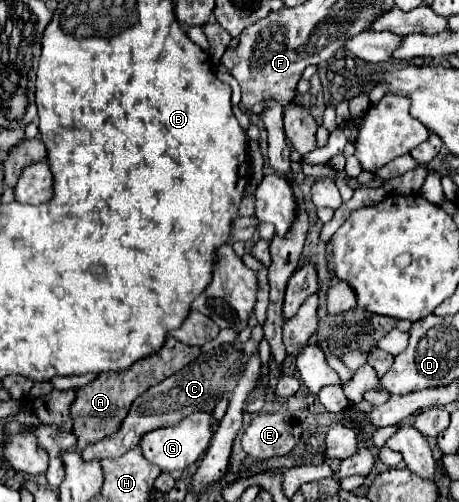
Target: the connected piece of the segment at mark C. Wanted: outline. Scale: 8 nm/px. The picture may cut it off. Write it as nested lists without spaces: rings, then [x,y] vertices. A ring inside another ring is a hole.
[[[255,326],[251,338],[241,344],[239,340],[235,340],[233,344],[221,344],[217,348],[213,348],[211,352],[201,354],[197,360],[193,360],[191,364],[187,364],[185,368],[181,368],[181,372],[169,376],[167,380],[163,380],[161,384],[155,384],[153,388],[149,388],[145,394],[141,394],[129,408],[129,414],[125,416],[125,420],[121,422],[121,428],[105,438],[99,440],[97,444],[89,444],[89,448],[85,448],[81,452],[81,456],[85,460],[93,460],[93,458],[119,458],[125,452],[129,452],[131,448],[139,446],[139,440],[143,434],[157,430],[157,428],[165,428],[165,426],[173,426],[177,424],[181,418],[197,412],[197,410],[213,410],[217,400],[215,394],[225,392],[225,390],[233,390],[237,386],[237,380],[243,374],[245,362],[249,360],[249,356],[257,350],[259,342],[263,340],[263,328]]]

